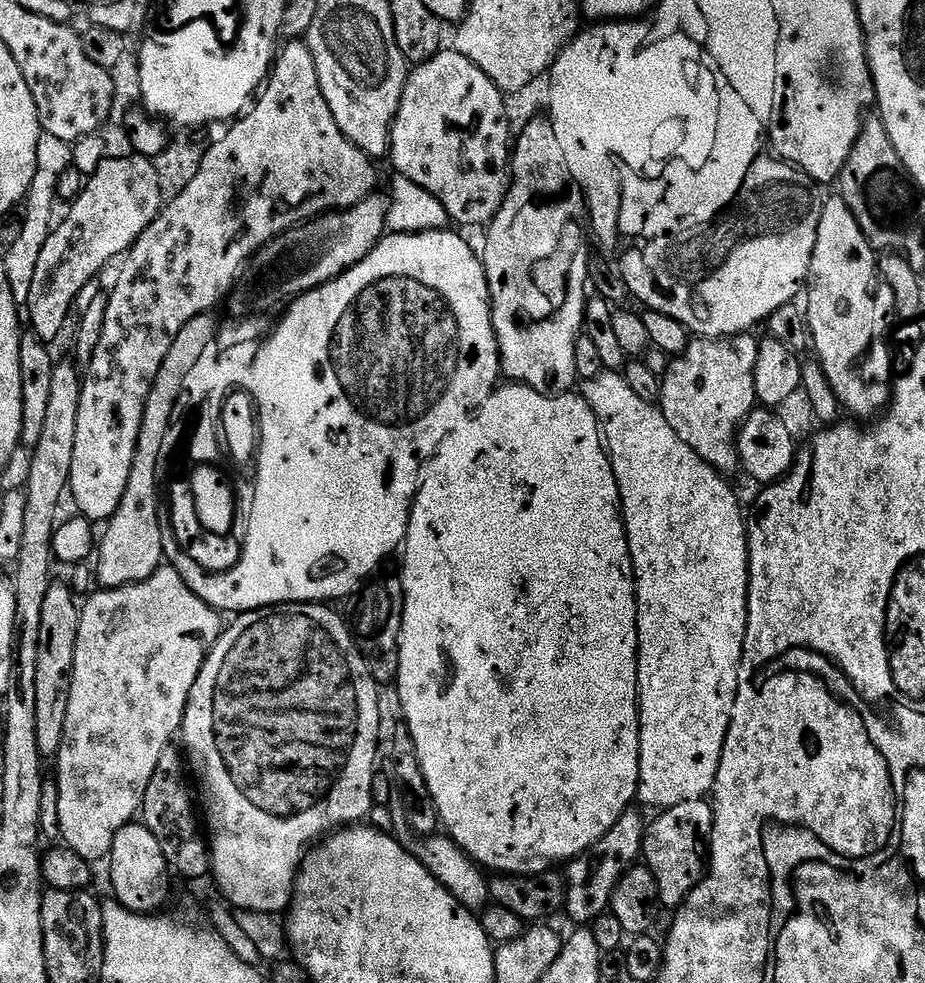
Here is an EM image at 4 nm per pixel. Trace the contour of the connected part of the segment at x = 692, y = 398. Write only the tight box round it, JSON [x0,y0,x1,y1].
[658,334,760,474]

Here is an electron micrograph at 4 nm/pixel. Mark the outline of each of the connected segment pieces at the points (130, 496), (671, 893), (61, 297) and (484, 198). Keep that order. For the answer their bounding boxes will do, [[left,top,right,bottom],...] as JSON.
[[94,316,212,589],[643,799,712,909],[26,154,162,342],[390,50,514,226]]

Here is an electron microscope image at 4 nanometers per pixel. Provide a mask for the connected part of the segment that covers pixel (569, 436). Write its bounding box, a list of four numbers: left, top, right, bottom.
[394,382,640,878]

